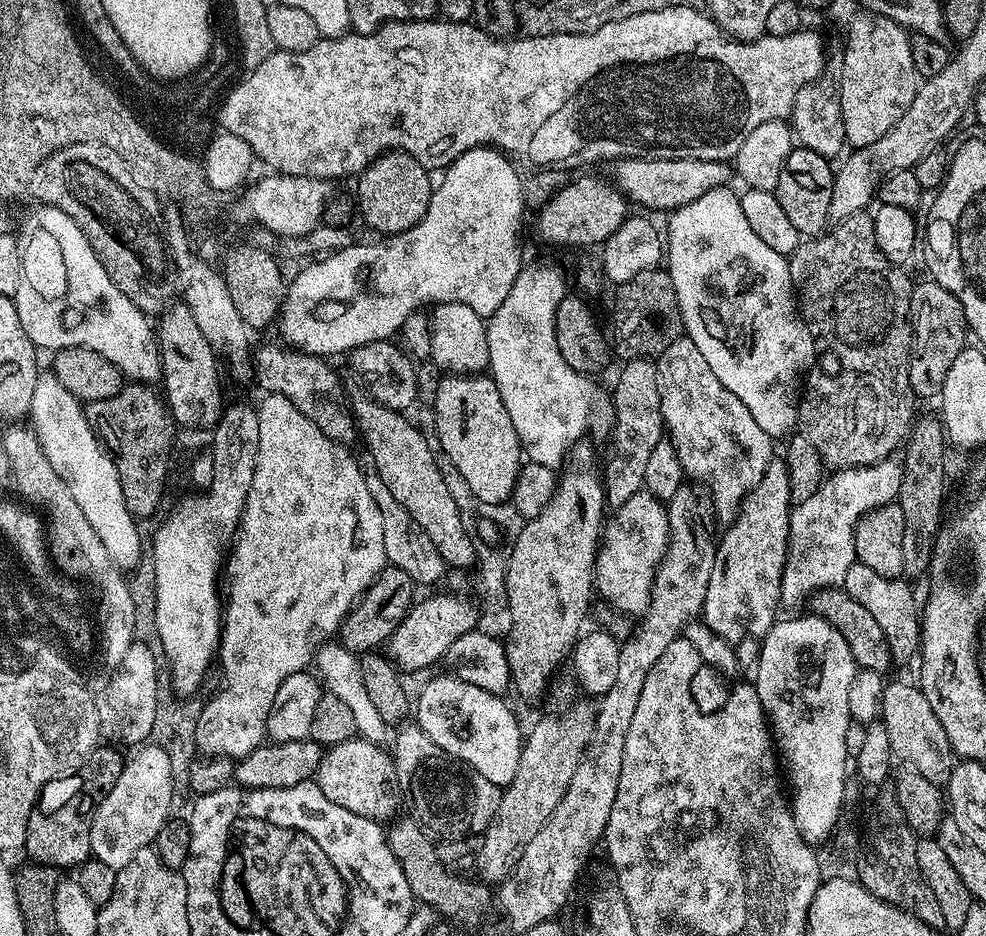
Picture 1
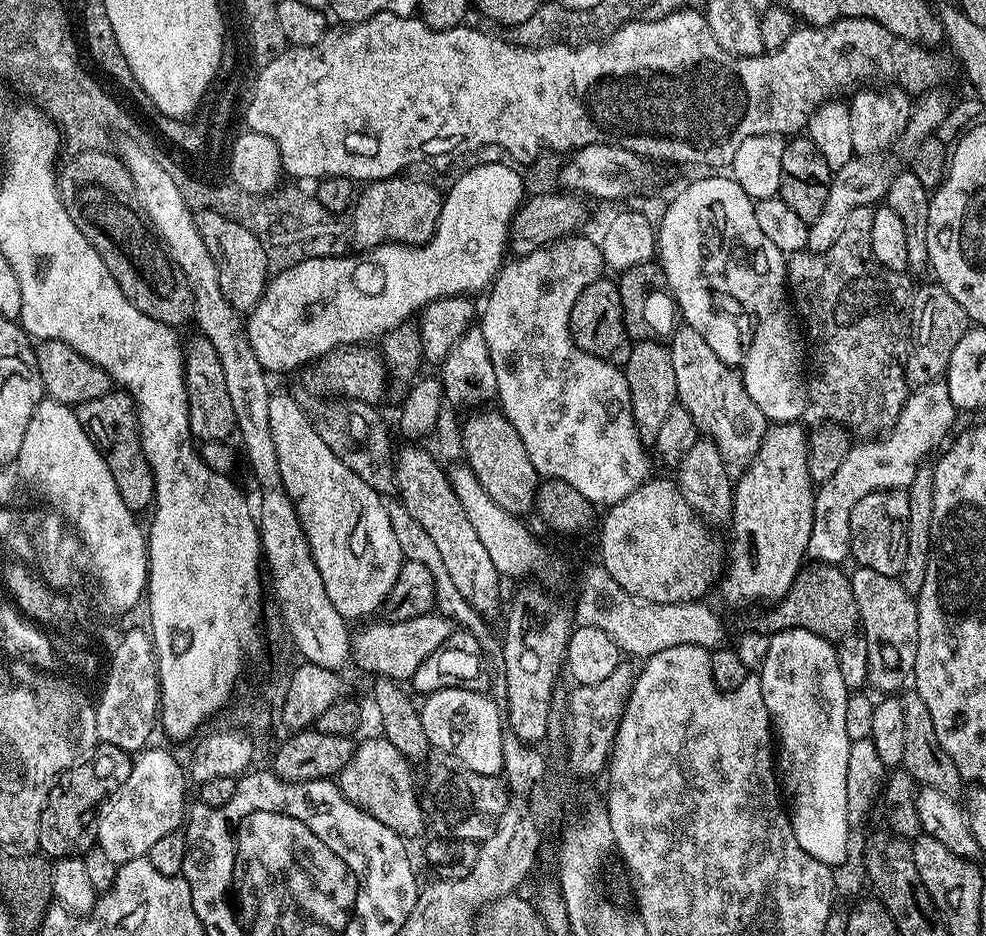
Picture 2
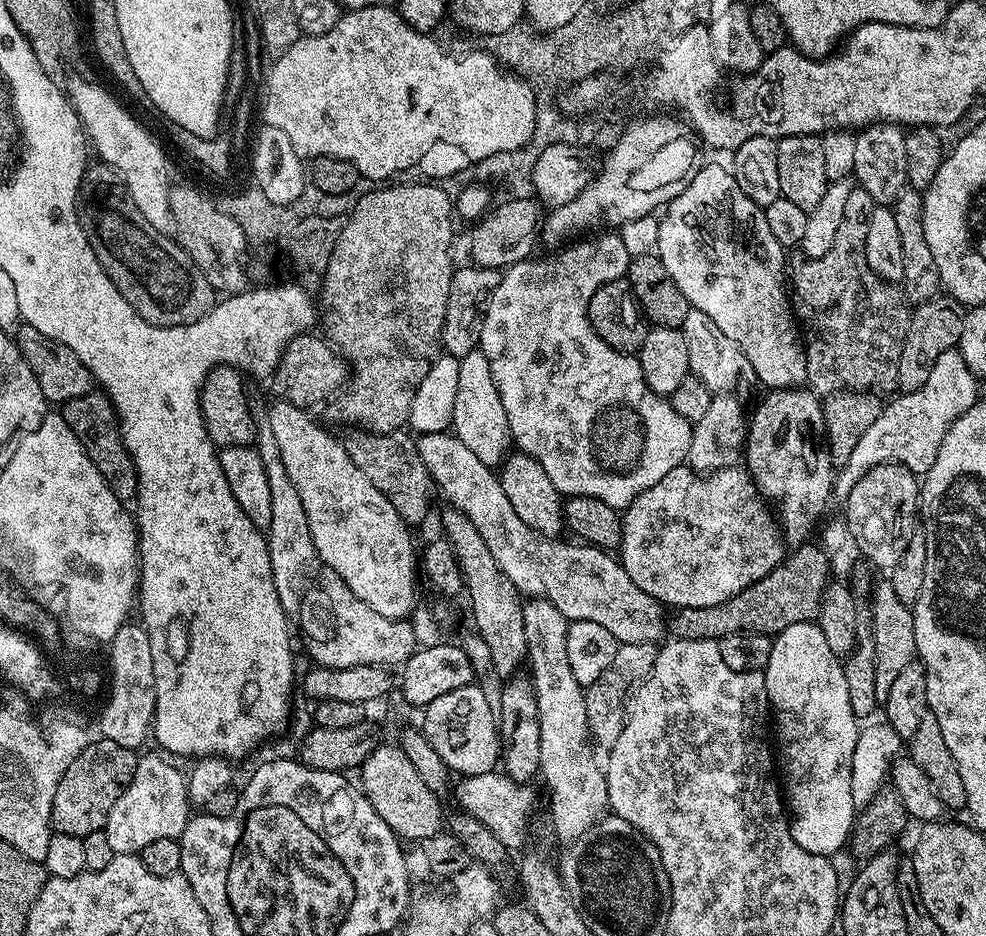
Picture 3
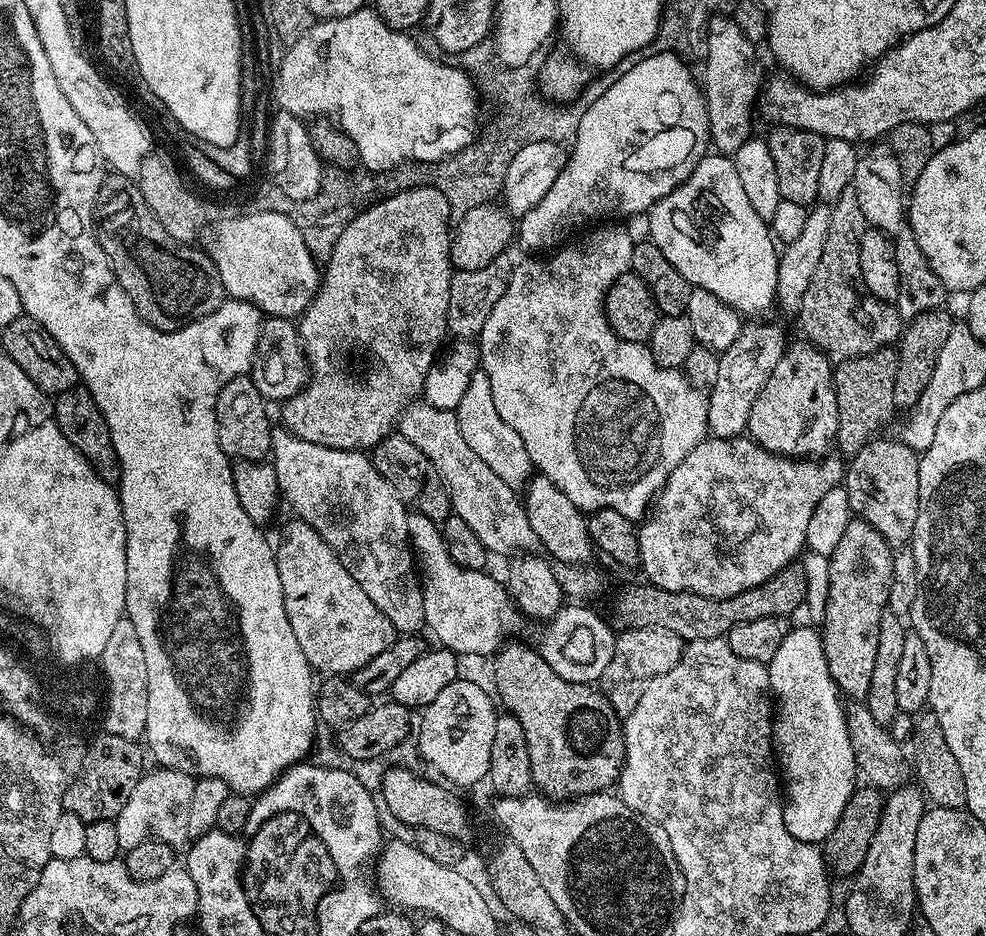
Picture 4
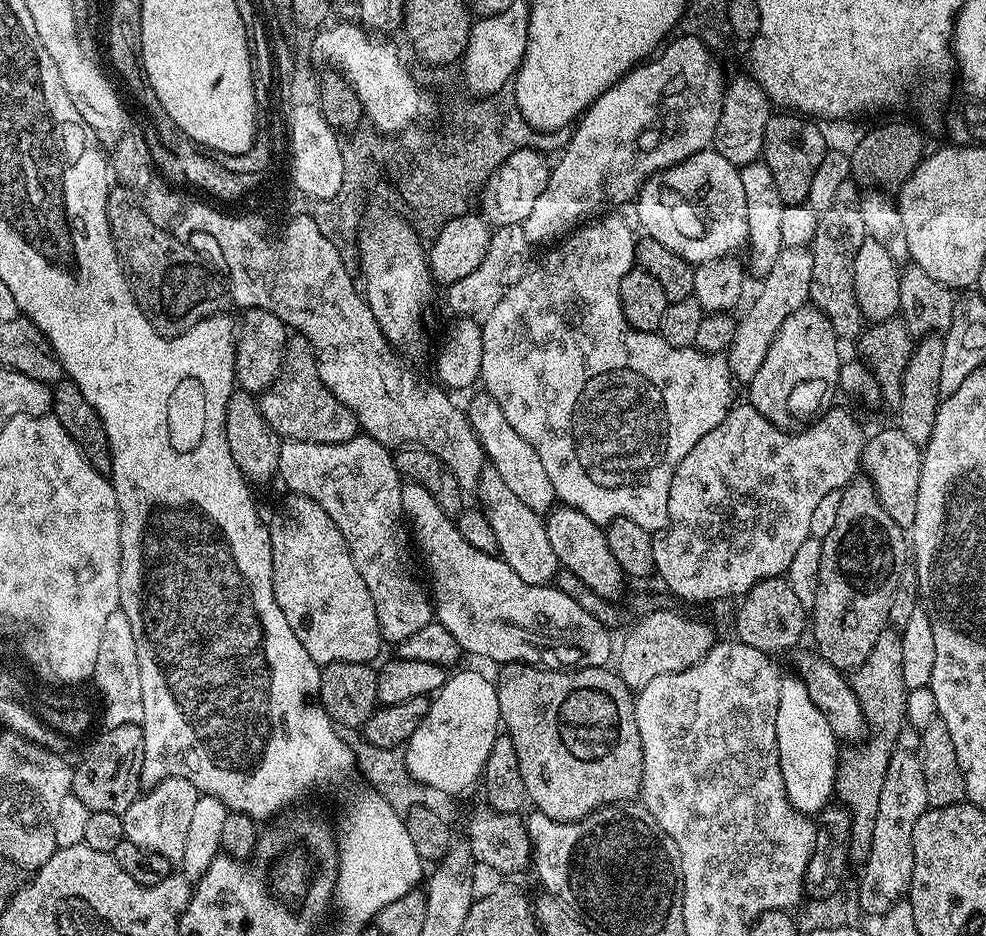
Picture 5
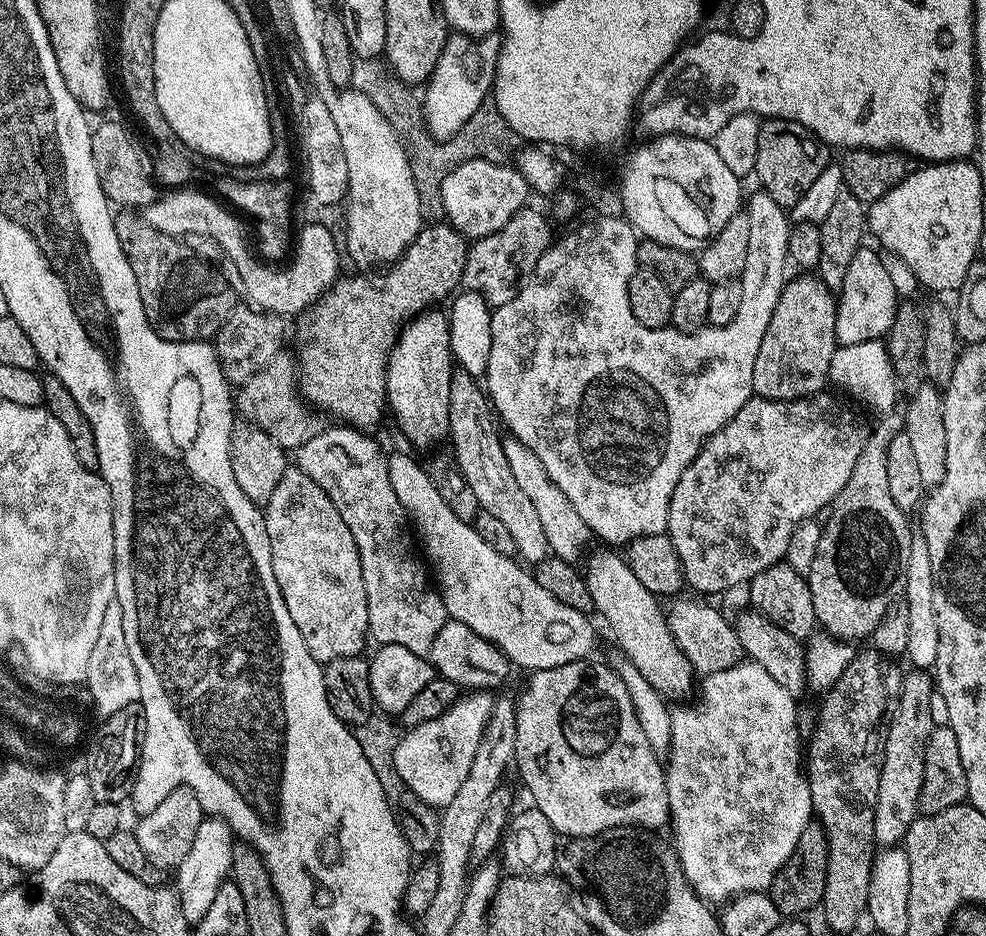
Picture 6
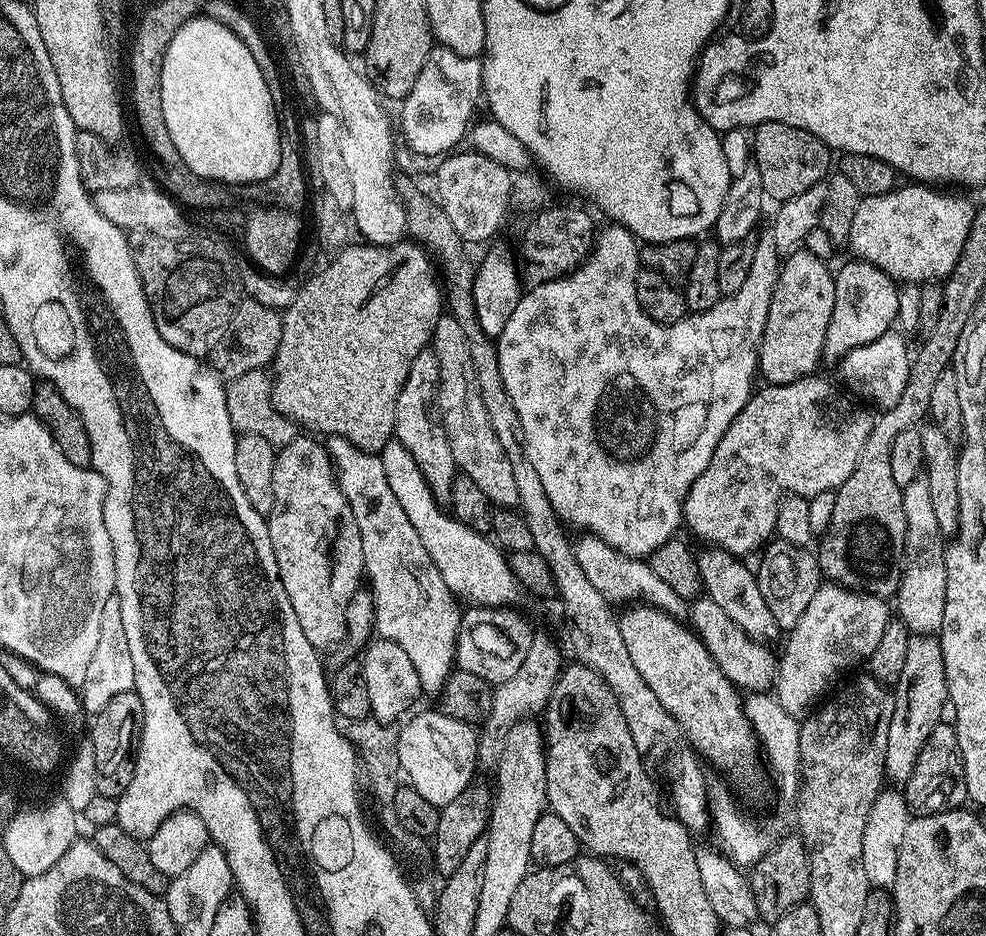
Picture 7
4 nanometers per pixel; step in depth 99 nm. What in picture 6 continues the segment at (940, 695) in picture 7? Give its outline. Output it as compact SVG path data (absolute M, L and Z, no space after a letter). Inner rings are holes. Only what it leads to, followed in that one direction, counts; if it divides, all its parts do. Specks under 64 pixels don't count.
M908 670L904 672L902 694L898 698L898 710L886 734L882 774L878 778L878 798L874 810L874 834L877 845L899 845L904 835L908 833L908 827L918 818L924 751L934 727L932 696L934 700L934 680L927 671Z

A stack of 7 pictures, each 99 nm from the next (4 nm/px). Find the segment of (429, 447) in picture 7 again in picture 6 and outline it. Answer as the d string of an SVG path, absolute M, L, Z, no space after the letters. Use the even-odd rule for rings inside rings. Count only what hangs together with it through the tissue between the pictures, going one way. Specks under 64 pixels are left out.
M425 310L419 316L413 316L399 329L396 343L388 355L387 366L387 407L396 418L397 424L405 436L416 446L426 448L432 445L441 434L447 433L449 428L449 400L450 386L454 361L450 346L449 317L440 310Z

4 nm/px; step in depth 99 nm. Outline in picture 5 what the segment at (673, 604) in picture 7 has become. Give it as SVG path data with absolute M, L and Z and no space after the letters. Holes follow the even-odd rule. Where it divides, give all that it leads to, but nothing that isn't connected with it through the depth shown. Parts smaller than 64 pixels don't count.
M483 390L477 392L477 396L468 406L466 404L466 413L484 448L487 463L494 470L498 470L502 482L506 482L506 486L510 486L512 493L522 498L522 502L526 502L530 510L541 514L547 513L557 503L558 497L554 490L554 482L550 482L546 469L542 467L542 458L538 458L538 450L534 450L534 446L530 446L530 442L526 442L526 438L522 438L522 434L518 434L518 430L514 430L510 422L506 422L502 406L494 402L489 392Z

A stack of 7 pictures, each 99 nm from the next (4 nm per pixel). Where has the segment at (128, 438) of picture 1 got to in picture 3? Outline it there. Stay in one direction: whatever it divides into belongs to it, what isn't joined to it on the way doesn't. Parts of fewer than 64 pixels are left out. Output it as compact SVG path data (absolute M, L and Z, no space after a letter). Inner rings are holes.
M93 390L82 394L82 398L74 398L62 406L62 415L66 426L74 430L74 438L82 442L90 462L98 466L98 474L106 478L106 486L114 490L114 498L125 502L135 501L138 490L138 474L134 462L124 445L124 439L120 433L120 419L116 416L116 407L110 402L110 398L103 391Z

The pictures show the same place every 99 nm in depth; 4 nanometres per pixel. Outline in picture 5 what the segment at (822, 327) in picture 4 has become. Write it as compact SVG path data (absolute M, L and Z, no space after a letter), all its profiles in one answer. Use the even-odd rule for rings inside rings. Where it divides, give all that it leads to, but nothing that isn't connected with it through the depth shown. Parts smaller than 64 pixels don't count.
M849 178L838 186L830 206L819 213L816 222L816 233L810 245L814 258L814 278L812 279L812 294L810 297L814 307L826 316L837 337L859 337L862 332L862 317L858 298L854 294L854 254L858 254L858 246L866 238L862 226L862 210L860 201L861 189L855 180Z

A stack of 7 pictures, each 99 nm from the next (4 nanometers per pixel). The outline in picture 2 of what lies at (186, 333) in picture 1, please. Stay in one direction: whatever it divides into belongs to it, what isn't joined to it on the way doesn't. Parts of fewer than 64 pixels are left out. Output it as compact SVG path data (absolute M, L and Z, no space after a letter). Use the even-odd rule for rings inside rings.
M199 334L185 343L184 349L184 385L188 395L188 417L190 430L197 441L227 441L230 434L236 432L234 405L226 391L226 382L222 378L222 361L210 341Z

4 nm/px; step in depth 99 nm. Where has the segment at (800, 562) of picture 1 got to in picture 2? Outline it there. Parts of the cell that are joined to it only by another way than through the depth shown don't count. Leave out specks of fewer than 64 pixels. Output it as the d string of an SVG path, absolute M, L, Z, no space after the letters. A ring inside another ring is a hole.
M947 381L928 383L909 393L895 426L888 430L885 437L873 437L851 445L834 478L817 489L814 528L810 534L807 557L817 563L837 566L845 563L844 560L847 561L851 555L850 511L870 493L883 489L907 489L917 470L925 463L924 458L934 448L939 449L943 445L942 440L949 437L957 415Z

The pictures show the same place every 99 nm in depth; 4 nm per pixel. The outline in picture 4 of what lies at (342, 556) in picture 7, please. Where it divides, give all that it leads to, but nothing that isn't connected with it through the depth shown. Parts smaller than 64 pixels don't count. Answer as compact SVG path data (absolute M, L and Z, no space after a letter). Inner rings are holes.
M299 518L284 528L284 537L280 540L280 548L275 549L278 578L282 578L282 594L286 606L286 618L290 618L290 627L294 630L294 638L298 638L298 646L302 646L302 654L306 654L306 662L317 673L328 672L329 677L340 678L345 674L355 674L370 658L378 658L382 650L389 648L398 638L395 626L366 598L366 590L346 570L346 566L338 558L338 554L329 546L309 524Z

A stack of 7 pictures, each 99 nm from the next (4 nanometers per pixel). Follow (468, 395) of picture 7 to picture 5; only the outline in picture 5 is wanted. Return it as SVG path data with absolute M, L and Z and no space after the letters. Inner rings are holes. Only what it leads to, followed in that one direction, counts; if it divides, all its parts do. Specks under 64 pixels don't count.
M485 466L481 470L478 494L482 511L488 515L490 526L494 526L494 534L498 537L500 559L507 562L510 570L514 570L514 574L518 574L522 582L551 585L561 566L550 546L550 538L546 538L545 517L539 512L530 510L530 506L522 502L522 498L516 497L510 486L502 482L498 470L494 470L491 466Z

